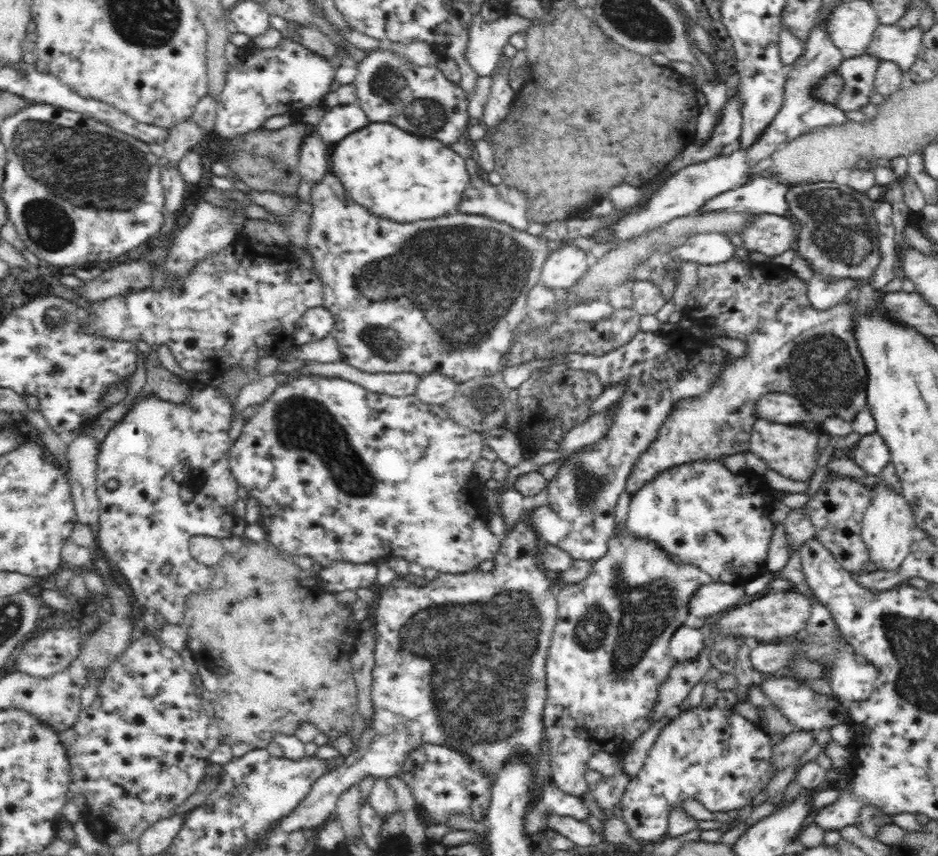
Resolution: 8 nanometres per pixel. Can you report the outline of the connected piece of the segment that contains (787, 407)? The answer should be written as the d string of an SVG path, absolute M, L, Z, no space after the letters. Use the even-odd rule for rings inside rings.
M772 392L758 400L754 417L778 424L793 425L805 414L809 414L808 405L802 404L793 394Z

